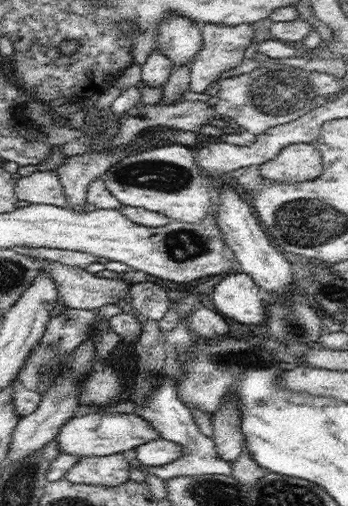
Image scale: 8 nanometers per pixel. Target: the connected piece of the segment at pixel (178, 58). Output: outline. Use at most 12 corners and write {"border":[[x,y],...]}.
{"border":[[167,16],[157,48],[173,67],[191,64],[202,45],[201,25]]}

